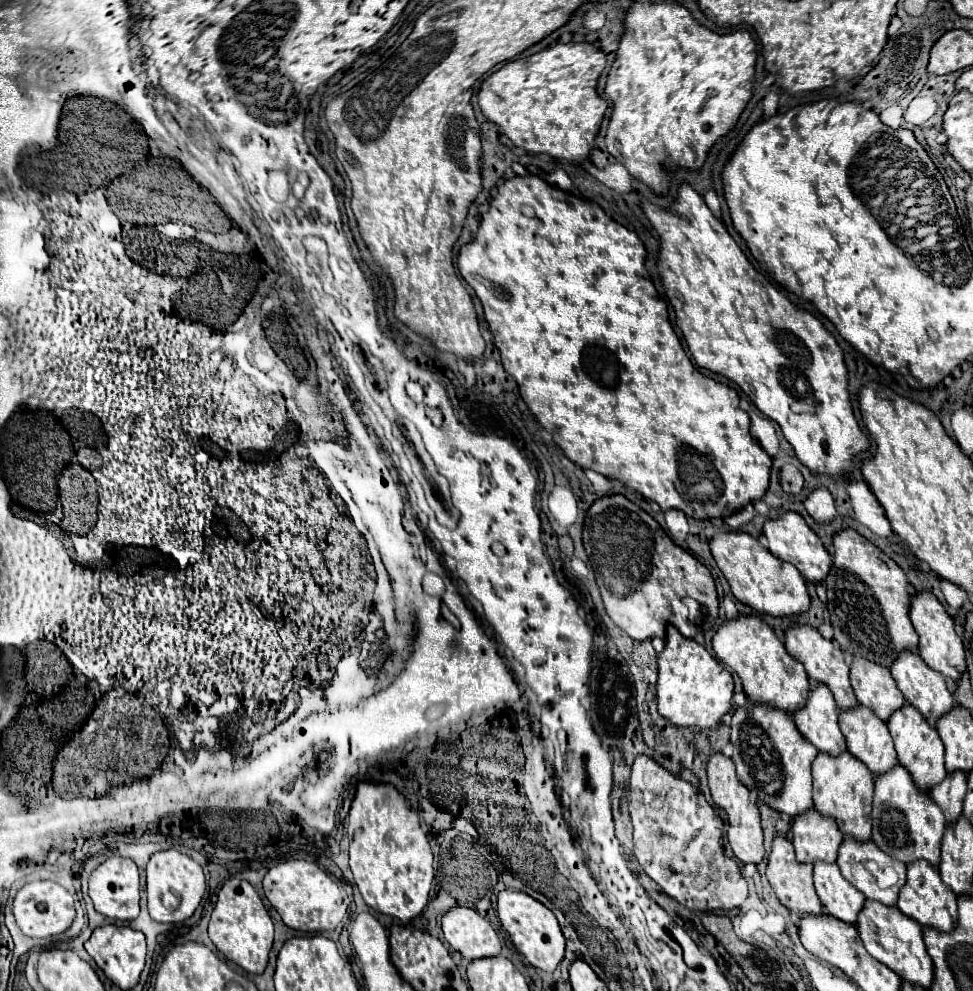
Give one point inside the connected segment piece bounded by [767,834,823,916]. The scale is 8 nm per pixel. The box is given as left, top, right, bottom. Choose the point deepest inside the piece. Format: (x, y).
(792, 881)

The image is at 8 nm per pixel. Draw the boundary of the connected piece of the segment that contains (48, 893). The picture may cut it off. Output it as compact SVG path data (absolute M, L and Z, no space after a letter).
M39 880L39 882L31 882L25 884L13 902L13 914L17 920L17 926L21 928L23 934L31 936L31 938L47 938L47 936L55 936L65 932L73 918L75 918L75 898L57 882L51 880Z

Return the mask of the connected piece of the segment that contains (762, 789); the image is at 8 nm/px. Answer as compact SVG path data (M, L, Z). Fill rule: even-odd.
M751 700L749 706L737 706L731 722L731 742L735 744L731 758L737 766L737 776L761 802L791 818L813 806L811 762L817 756L817 748L797 732L797 726L787 712Z

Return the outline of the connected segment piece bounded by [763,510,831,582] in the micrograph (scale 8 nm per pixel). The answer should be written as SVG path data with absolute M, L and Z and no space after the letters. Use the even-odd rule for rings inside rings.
M791 510L783 512L779 518L765 522L763 534L767 536L769 550L775 556L779 556L781 560L791 562L803 574L803 578L807 578L811 582L823 582L825 580L825 576L829 574L829 568L831 568L831 556L825 550L821 538L807 526L807 522L801 514L791 512Z

